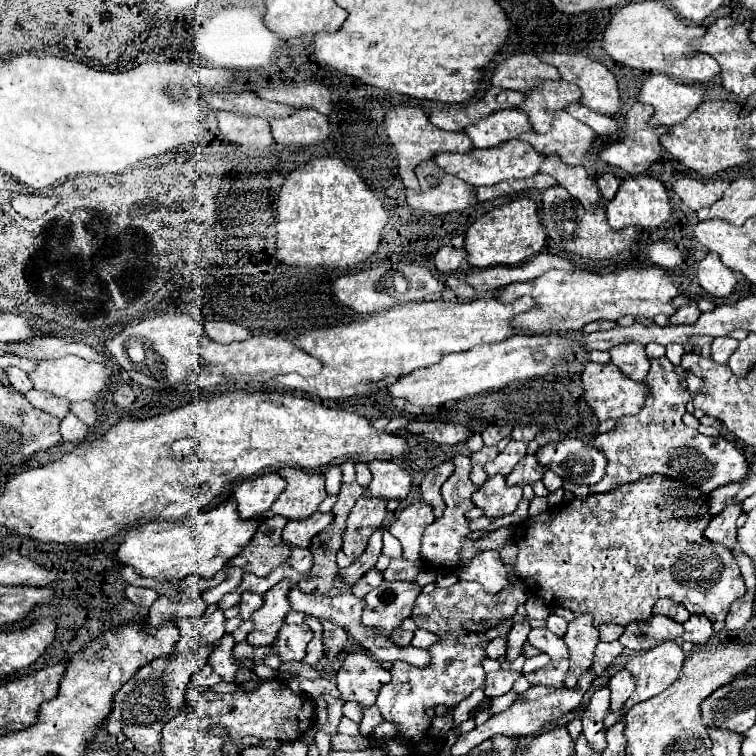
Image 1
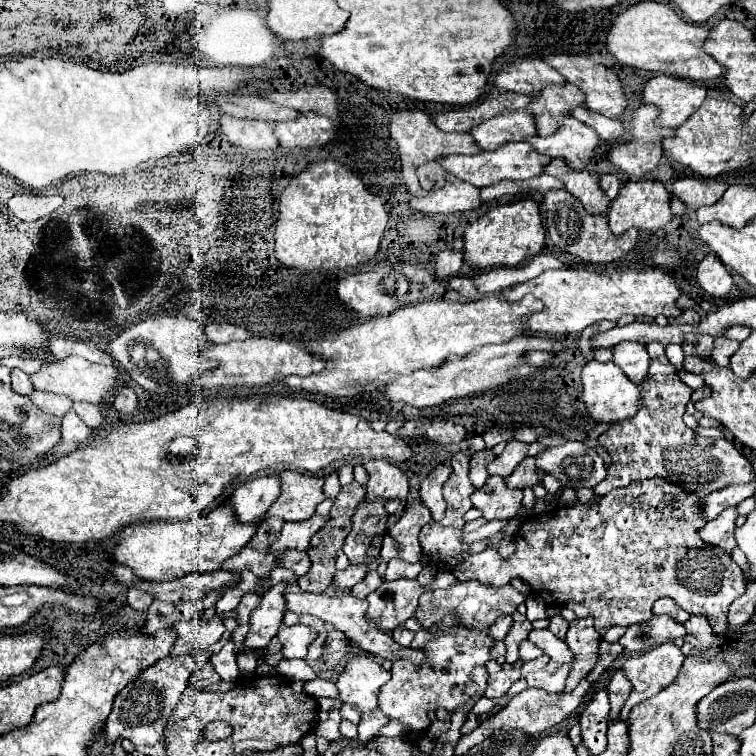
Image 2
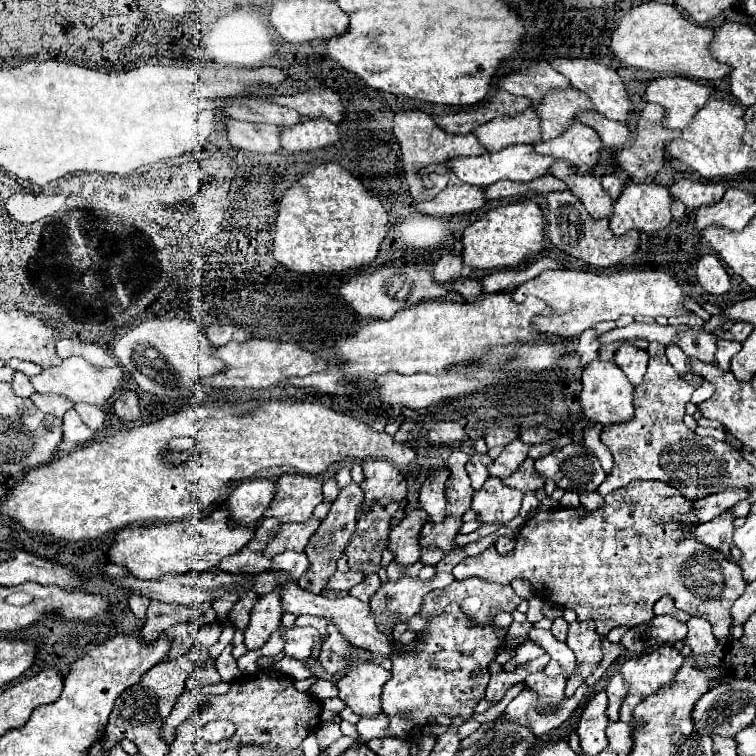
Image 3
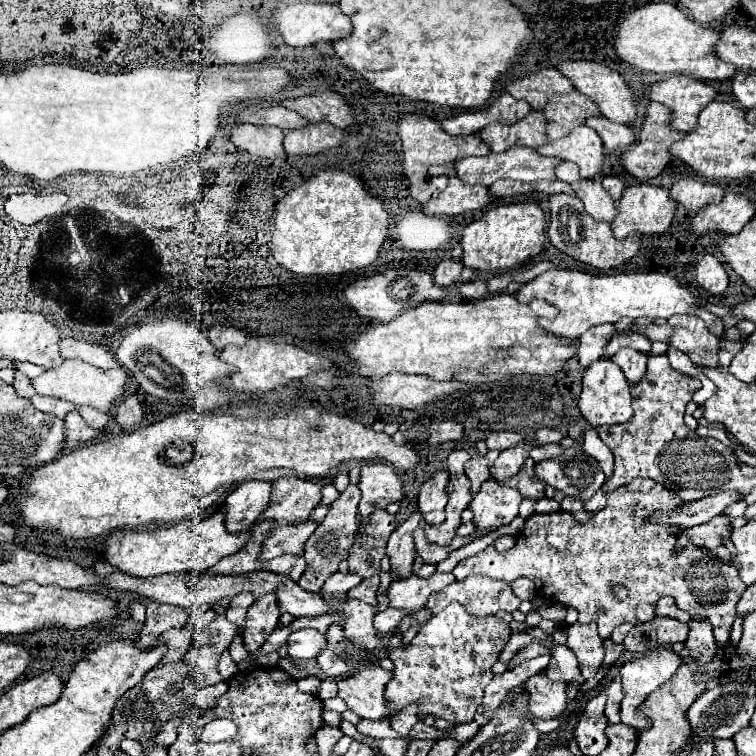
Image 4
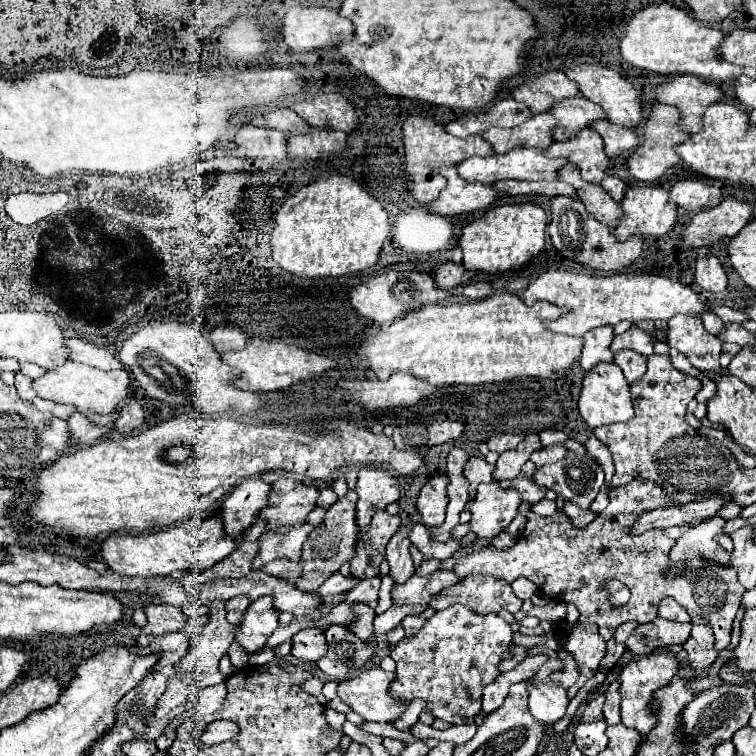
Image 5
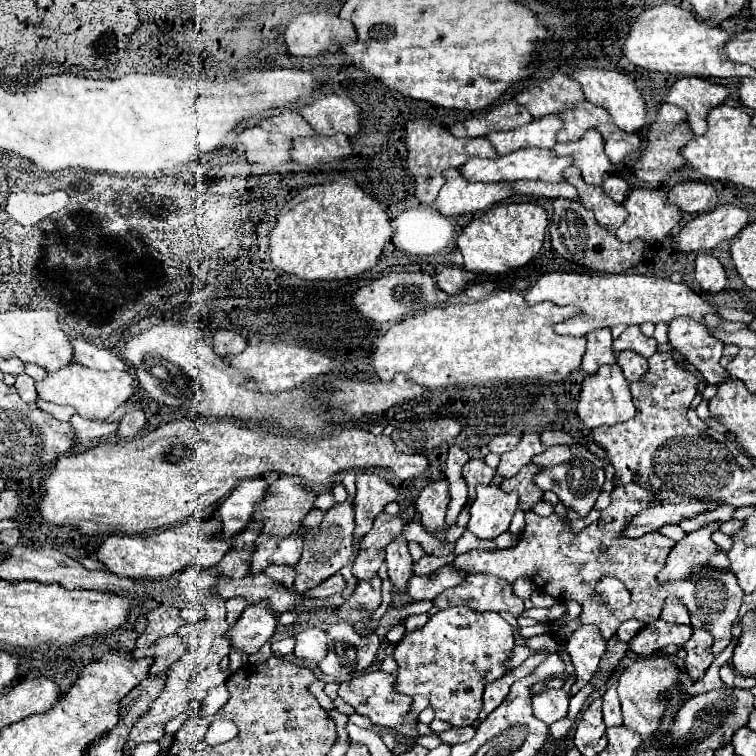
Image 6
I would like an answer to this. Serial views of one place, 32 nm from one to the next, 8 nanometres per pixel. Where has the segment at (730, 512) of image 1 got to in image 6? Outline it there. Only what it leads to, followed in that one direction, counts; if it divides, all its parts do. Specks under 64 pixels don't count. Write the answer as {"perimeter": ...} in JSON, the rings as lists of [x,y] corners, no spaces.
{"perimeter":[[[720,522],[708,524],[702,530],[690,532],[686,538],[676,542],[674,550],[666,560],[666,566],[658,572],[658,582],[664,584],[664,582],[688,580],[692,574],[700,572],[702,568],[726,570],[728,556],[710,538],[718,530],[718,526]]]}

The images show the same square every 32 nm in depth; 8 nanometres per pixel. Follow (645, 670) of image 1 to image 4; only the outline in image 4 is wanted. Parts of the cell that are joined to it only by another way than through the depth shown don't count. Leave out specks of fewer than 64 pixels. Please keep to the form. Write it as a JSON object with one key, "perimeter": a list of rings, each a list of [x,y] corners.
{"perimeter":[[[658,648],[658,650],[652,650],[632,662],[626,662],[622,668],[620,668],[620,678],[622,678],[622,686],[624,686],[624,700],[622,700],[622,710],[620,710],[620,716],[622,716],[622,722],[636,728],[636,730],[644,730],[646,726],[652,724],[652,720],[648,720],[648,716],[640,714],[640,706],[644,704],[644,700],[664,682],[668,682],[678,666],[682,664],[680,656],[672,650],[672,648]]]}

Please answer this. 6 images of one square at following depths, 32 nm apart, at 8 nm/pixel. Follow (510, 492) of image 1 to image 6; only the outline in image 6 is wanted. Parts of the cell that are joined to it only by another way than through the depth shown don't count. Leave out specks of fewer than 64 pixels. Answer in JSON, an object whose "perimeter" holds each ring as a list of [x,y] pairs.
{"perimeter":[[[484,486],[476,488],[476,500],[470,506],[470,522],[468,530],[476,534],[480,540],[494,540],[496,536],[504,534],[510,526],[514,510],[518,508],[518,494],[506,494],[498,486]]]}

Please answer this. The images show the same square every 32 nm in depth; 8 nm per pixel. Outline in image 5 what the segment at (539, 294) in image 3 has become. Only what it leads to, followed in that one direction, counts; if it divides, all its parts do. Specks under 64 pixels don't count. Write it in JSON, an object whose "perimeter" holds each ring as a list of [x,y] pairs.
{"perimeter":[[[566,270],[542,272],[522,294],[522,300],[530,306],[536,300],[548,300],[556,306],[566,306],[572,312],[548,322],[548,328],[556,334],[584,336],[598,326],[616,326],[622,320],[638,324],[640,320],[670,320],[676,314],[690,314],[700,318],[710,308],[700,300],[696,292],[680,282],[672,282],[666,276],[648,274],[578,274]]]}

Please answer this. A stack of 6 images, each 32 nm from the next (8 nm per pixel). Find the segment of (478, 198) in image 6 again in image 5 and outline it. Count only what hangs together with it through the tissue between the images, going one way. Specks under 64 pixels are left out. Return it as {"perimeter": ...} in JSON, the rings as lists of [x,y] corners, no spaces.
{"perimeter":[[[448,168],[446,180],[448,180],[446,188],[442,188],[440,196],[430,204],[430,210],[442,216],[456,216],[466,212],[486,210],[498,198],[504,196],[504,192],[496,192],[494,186],[470,184],[462,180],[456,168]]]}

